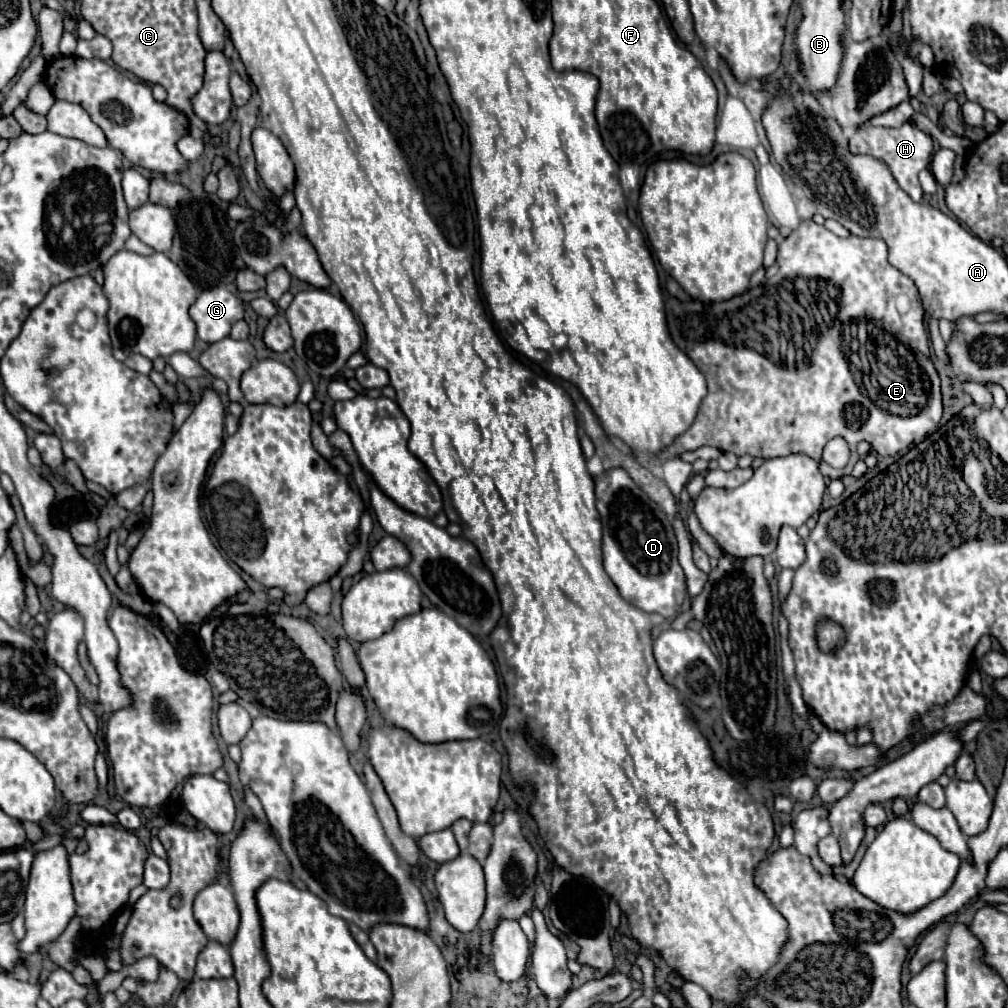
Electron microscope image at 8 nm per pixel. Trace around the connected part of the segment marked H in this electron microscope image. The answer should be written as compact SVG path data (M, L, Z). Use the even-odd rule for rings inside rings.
M904 123L900 129L888 129L888 127L862 127L856 129L850 137L850 151L852 153L864 153L872 157L880 157L886 161L894 173L894 179L900 183L900 187L914 199L922 201L924 193L918 183L918 173L926 167L930 167L932 157L932 139L928 133L920 131L912 123Z

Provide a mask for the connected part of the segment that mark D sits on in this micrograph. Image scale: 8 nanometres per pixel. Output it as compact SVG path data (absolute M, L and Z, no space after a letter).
M624 469L594 477L596 509L602 523L602 563L620 595L644 613L676 617L686 599L686 579L678 563L678 543L666 513L630 479Z

